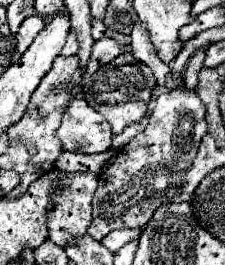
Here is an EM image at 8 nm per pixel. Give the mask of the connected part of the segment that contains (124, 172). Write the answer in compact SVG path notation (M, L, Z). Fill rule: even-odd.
M182 88L162 94L150 116L148 128L118 150L116 158L98 176L88 234L94 240L102 240L116 228L144 228L156 208L180 194L180 182L186 180L186 172L190 170L206 132L204 104L194 90Z

